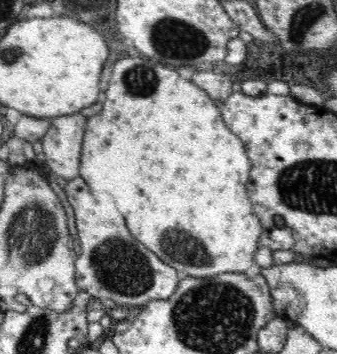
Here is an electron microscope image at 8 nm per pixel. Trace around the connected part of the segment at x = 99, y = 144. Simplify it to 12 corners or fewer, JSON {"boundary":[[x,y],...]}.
{"boundary":[[113,66],[79,174],[181,275],[253,266],[251,162],[202,88]]}

